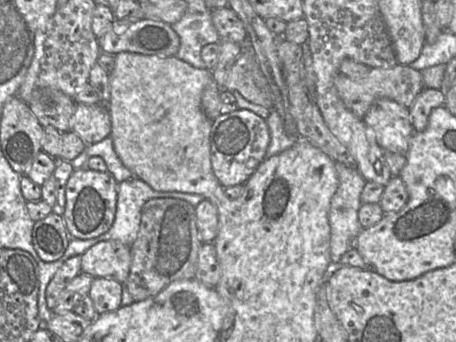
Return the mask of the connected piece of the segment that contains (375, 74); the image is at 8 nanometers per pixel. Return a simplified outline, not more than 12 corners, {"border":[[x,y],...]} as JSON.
{"border":[[399,63],[361,78],[338,73],[334,86],[363,120],[377,99],[409,108],[424,89],[421,72]]}

